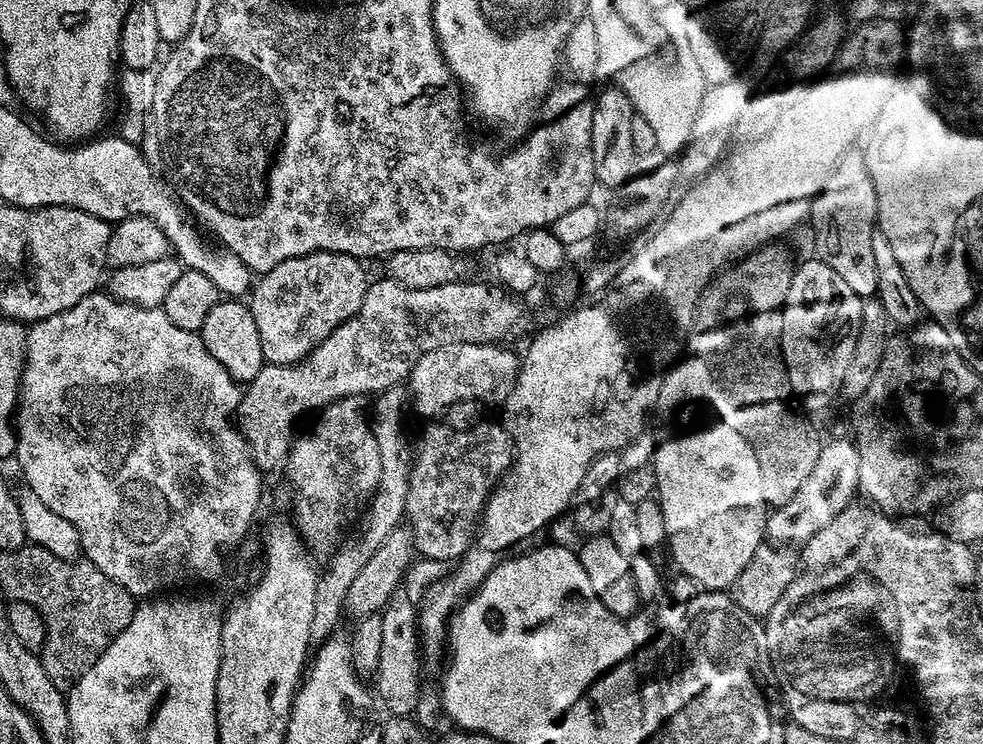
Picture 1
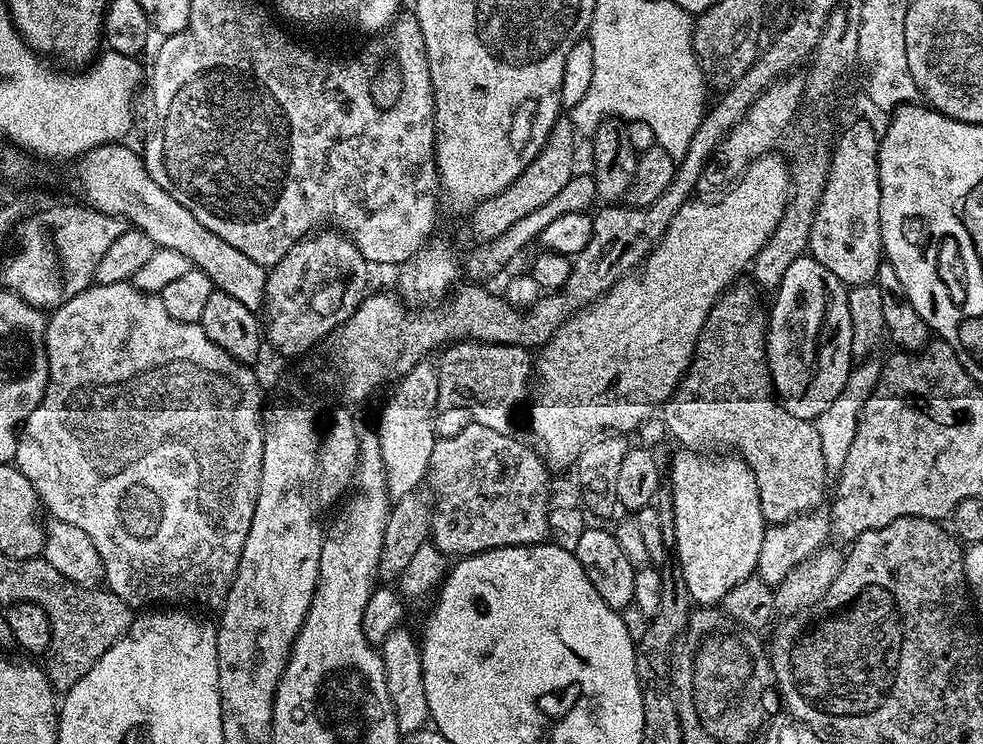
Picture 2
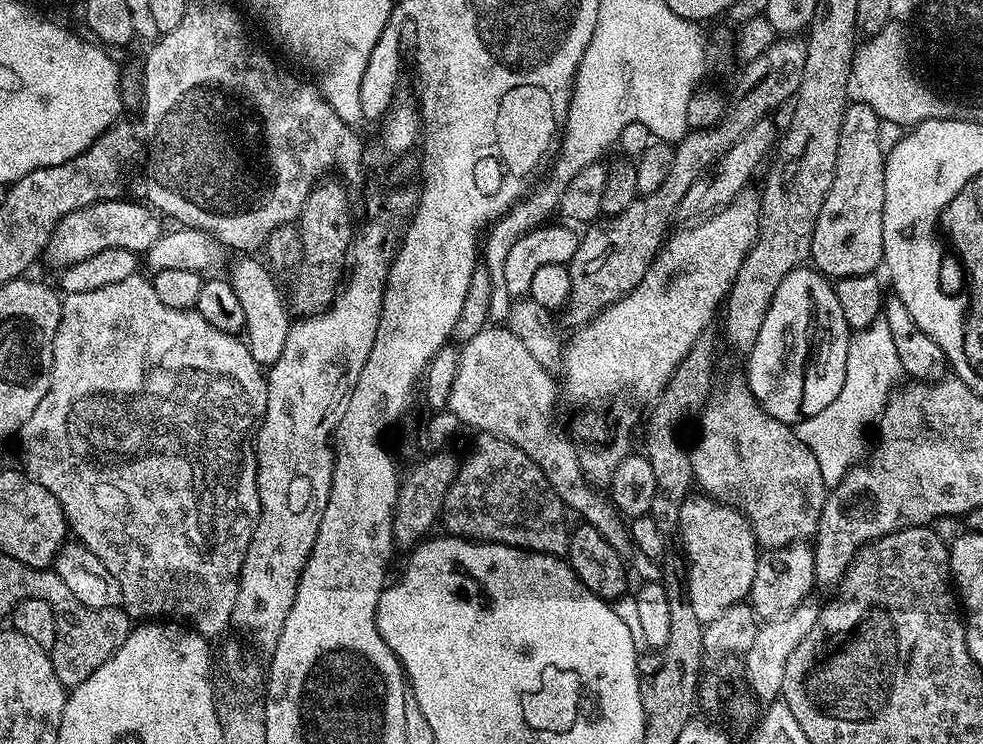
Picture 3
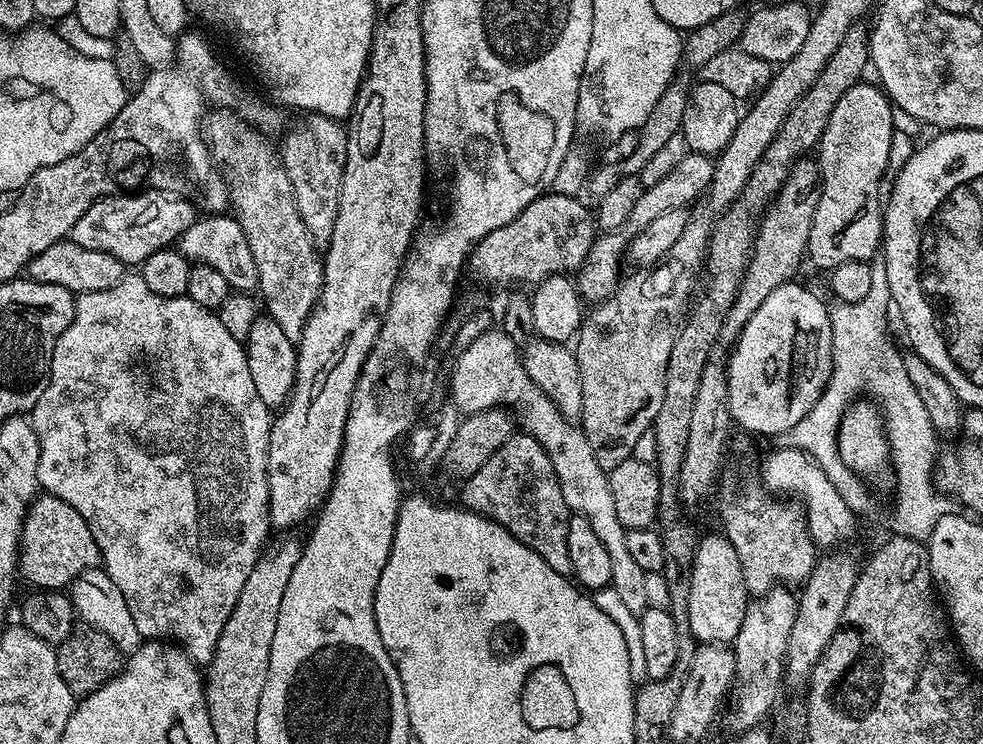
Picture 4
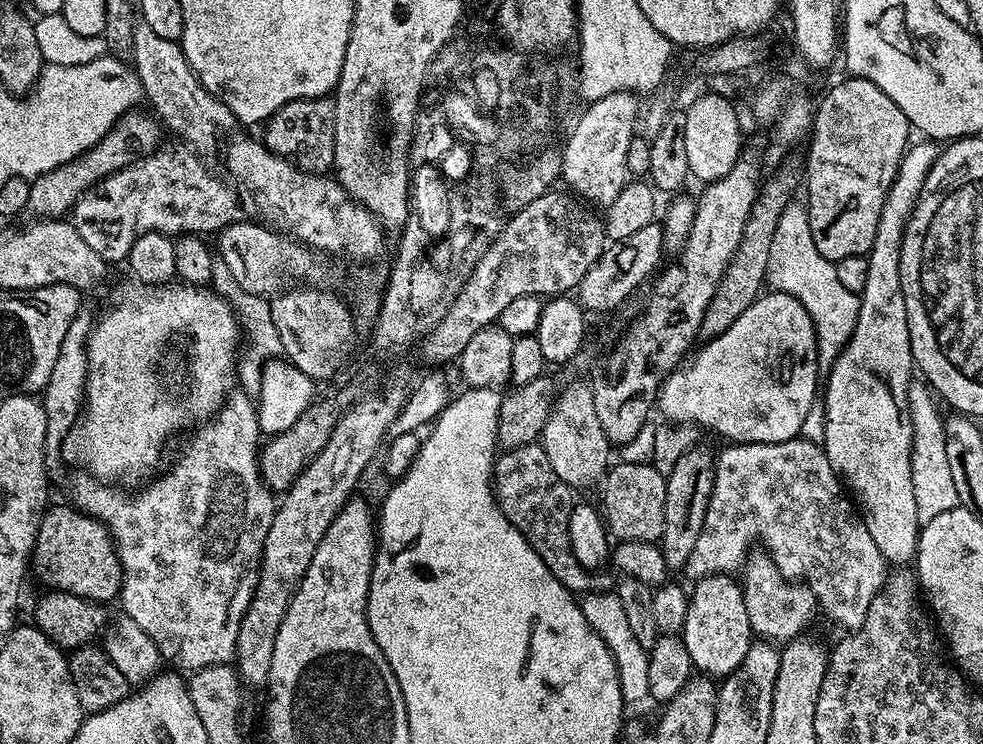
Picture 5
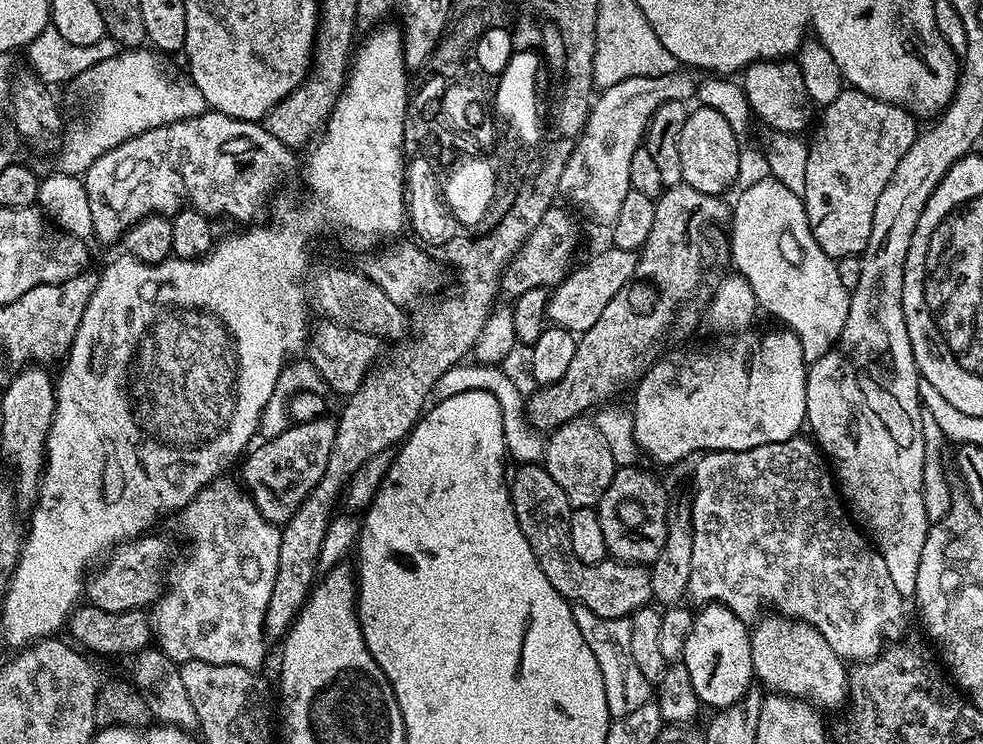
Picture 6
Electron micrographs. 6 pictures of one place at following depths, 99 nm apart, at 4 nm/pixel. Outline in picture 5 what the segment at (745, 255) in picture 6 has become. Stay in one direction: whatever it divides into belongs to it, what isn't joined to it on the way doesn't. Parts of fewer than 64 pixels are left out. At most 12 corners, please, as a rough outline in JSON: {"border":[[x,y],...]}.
{"border":[[788,203],[766,280],[802,302],[816,350],[836,360],[860,298],[818,254],[808,210]]}

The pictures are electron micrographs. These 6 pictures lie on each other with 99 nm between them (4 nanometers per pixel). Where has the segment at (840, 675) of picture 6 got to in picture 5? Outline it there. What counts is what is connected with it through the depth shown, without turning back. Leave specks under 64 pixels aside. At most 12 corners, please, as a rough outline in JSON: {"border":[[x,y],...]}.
{"border":[[767,552],[742,569],[746,614],[761,641],[807,629],[816,595]]}

